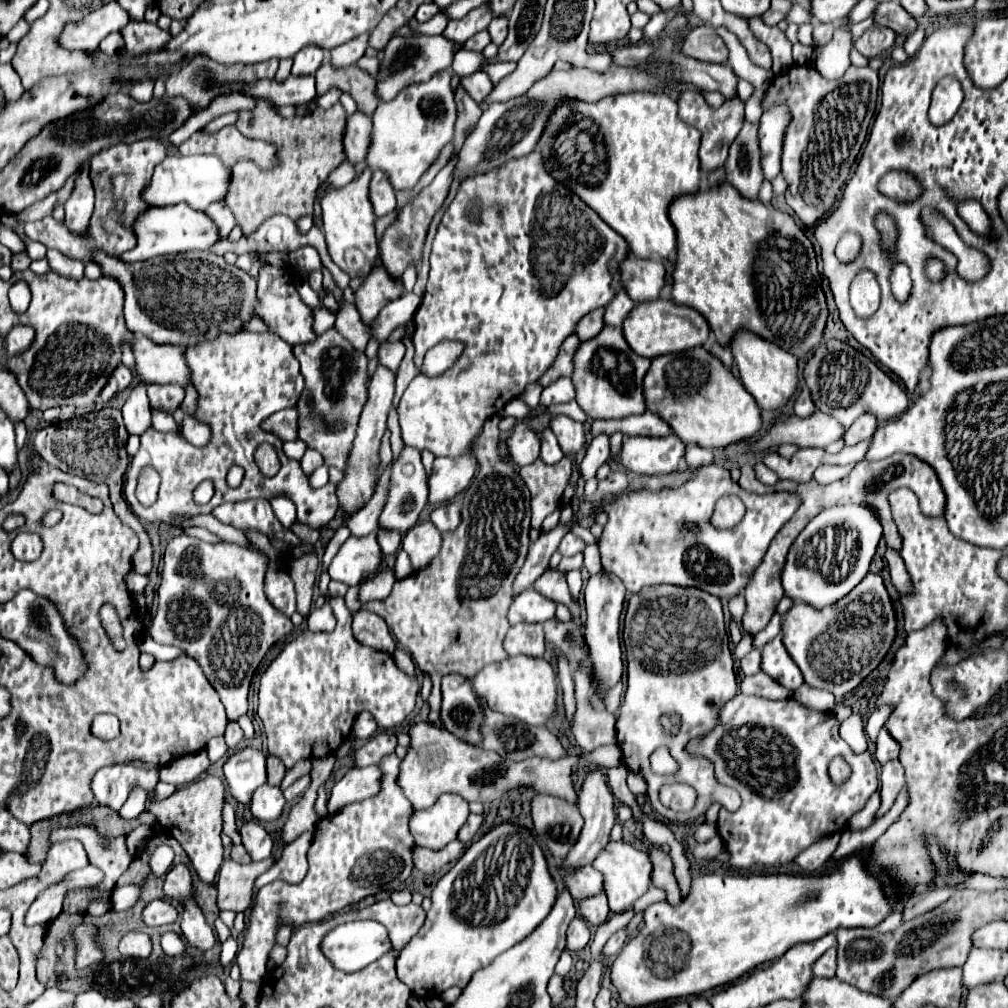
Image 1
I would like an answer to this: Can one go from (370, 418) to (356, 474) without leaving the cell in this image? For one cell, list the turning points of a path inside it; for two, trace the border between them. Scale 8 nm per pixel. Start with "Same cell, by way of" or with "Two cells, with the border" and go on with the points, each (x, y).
Same cell, by way of (365, 446)

